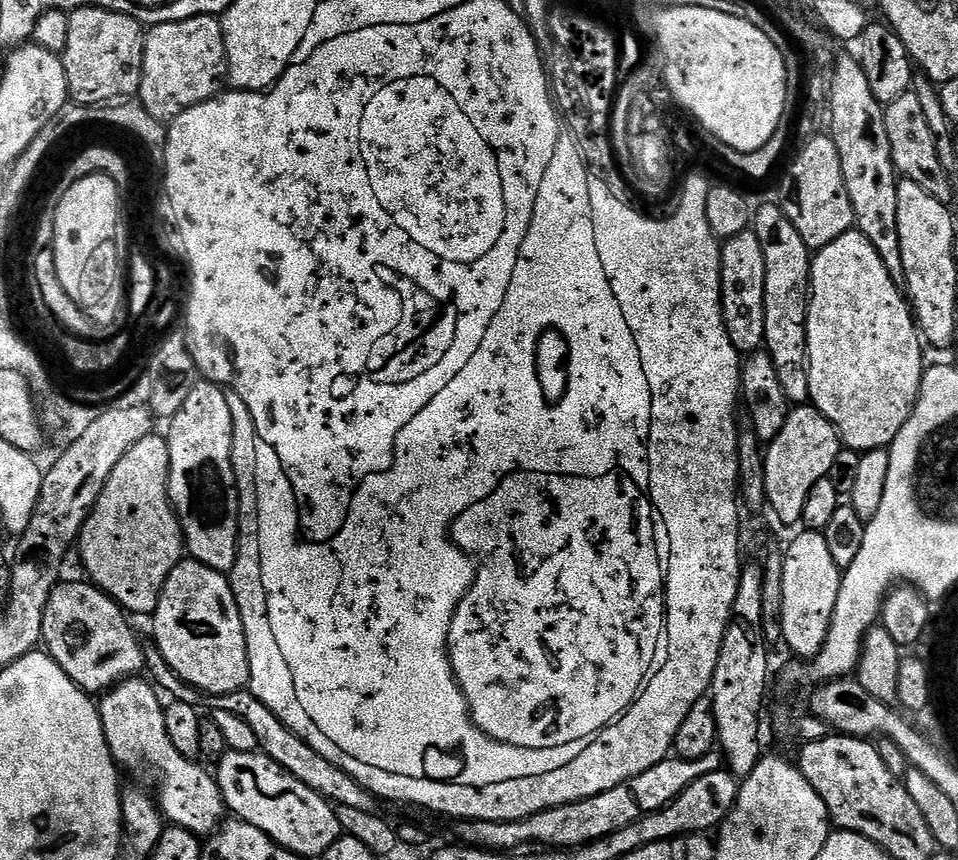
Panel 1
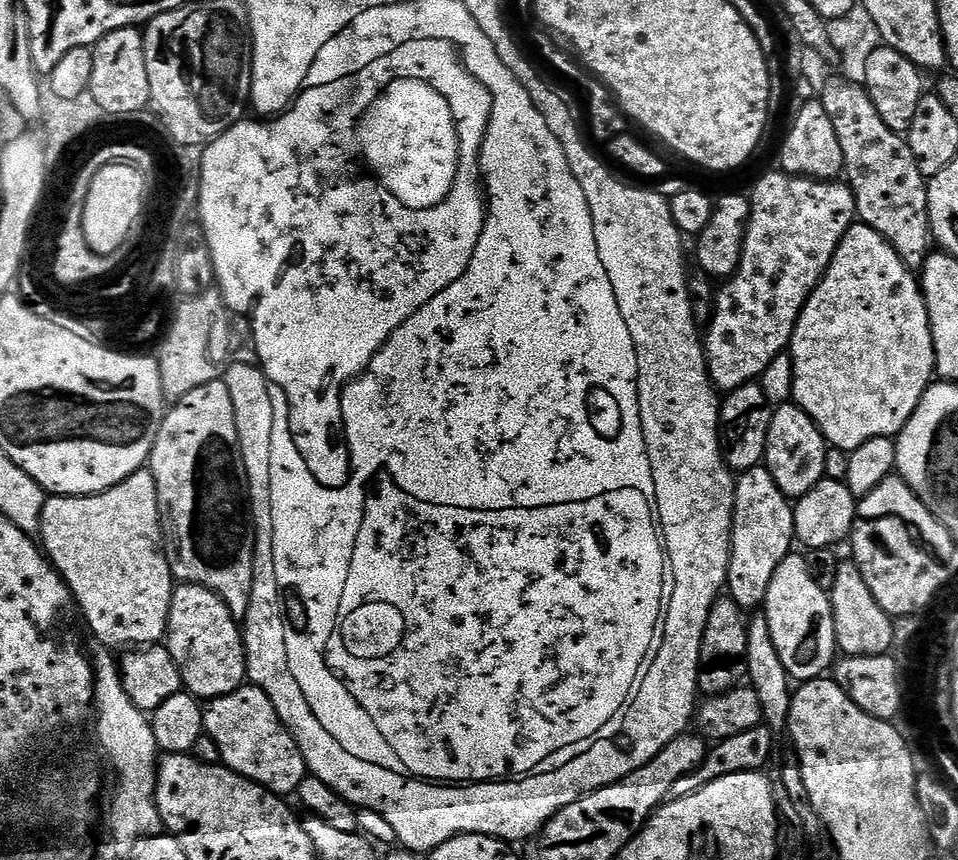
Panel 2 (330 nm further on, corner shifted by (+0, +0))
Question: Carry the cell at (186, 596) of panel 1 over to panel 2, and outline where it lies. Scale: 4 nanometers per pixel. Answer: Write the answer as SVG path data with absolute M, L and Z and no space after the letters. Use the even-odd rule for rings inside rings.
M183 582L177 583L173 587L166 647L170 658L174 658L174 666L178 666L183 691L195 696L201 702L217 700L219 696L230 694L245 683L248 663L244 657L244 637L241 625L238 623L237 617L230 614L226 602L222 602L222 598L218 598L218 594L214 594L208 588Z

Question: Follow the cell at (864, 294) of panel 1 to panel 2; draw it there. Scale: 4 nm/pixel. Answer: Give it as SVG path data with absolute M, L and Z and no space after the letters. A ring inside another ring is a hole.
M859 222L853 224L850 230L846 230L838 250L834 250L834 258L826 270L824 279L812 291L810 298L804 304L804 309L792 335L790 355L794 366L792 400L820 427L820 433L824 435L825 441L831 447L840 448L844 452L850 453L858 446L862 446L862 442L870 442L870 438L882 438L883 436L895 438L900 435L906 422L914 414L918 402L923 398L928 385L933 383L936 359L934 358L934 342L928 321L928 311L926 310L924 293L920 290L920 281L904 265L902 258L898 258L898 254L890 246L890 242L886 242L886 238L882 238L882 234L870 230L870 226Z

